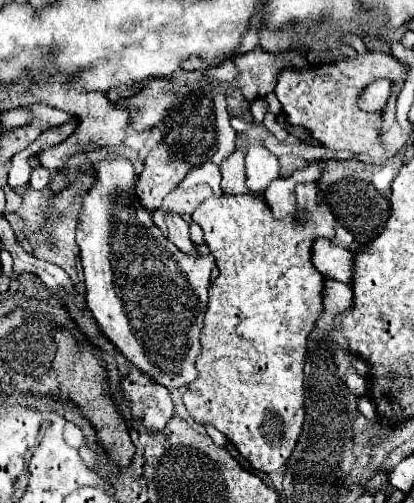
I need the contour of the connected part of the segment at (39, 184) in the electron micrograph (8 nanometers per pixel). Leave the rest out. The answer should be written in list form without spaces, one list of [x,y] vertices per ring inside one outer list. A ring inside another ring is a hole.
[[[44,167],[36,168],[32,171],[30,187],[35,190],[42,190],[49,182],[49,171]]]

